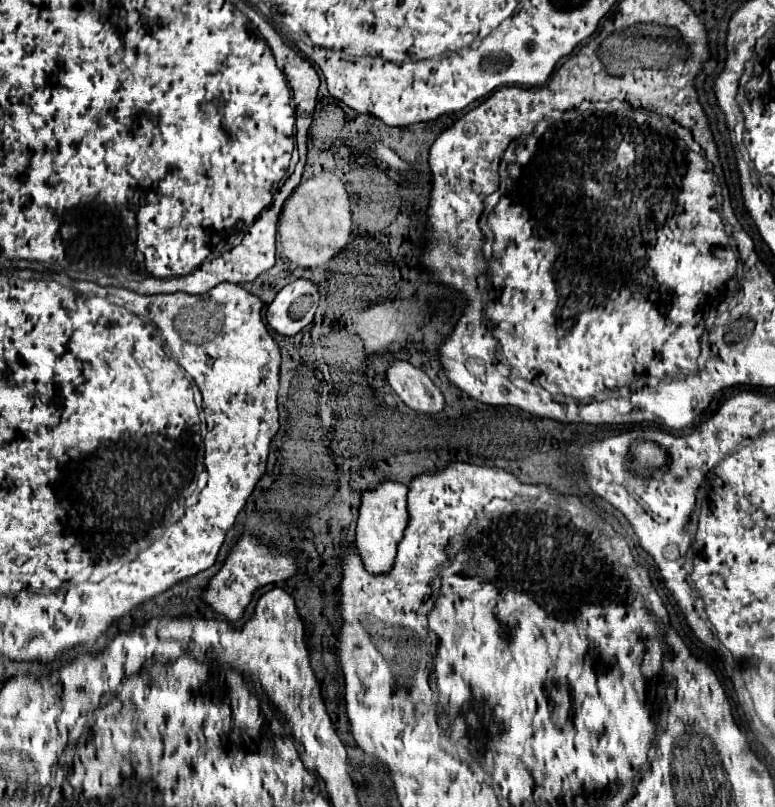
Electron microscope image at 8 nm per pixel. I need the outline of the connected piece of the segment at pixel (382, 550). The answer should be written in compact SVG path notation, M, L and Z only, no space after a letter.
M382 480L372 490L362 492L360 516L358 516L358 528L356 528L356 544L360 548L364 566L372 574L388 572L394 564L396 546L398 546L402 532L406 528L406 522L408 522L406 492L408 492L408 488L398 480Z

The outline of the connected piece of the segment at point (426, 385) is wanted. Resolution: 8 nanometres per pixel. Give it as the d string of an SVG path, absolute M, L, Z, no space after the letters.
M392 358L386 370L388 384L394 392L416 412L436 414L444 408L444 396L434 386L434 382L426 376L424 370L416 368L414 364Z

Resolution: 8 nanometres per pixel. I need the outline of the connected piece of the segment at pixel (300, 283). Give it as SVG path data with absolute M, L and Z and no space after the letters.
M298 278L276 294L274 302L268 306L266 320L276 332L284 336L294 336L312 322L320 298L322 296L316 282Z

